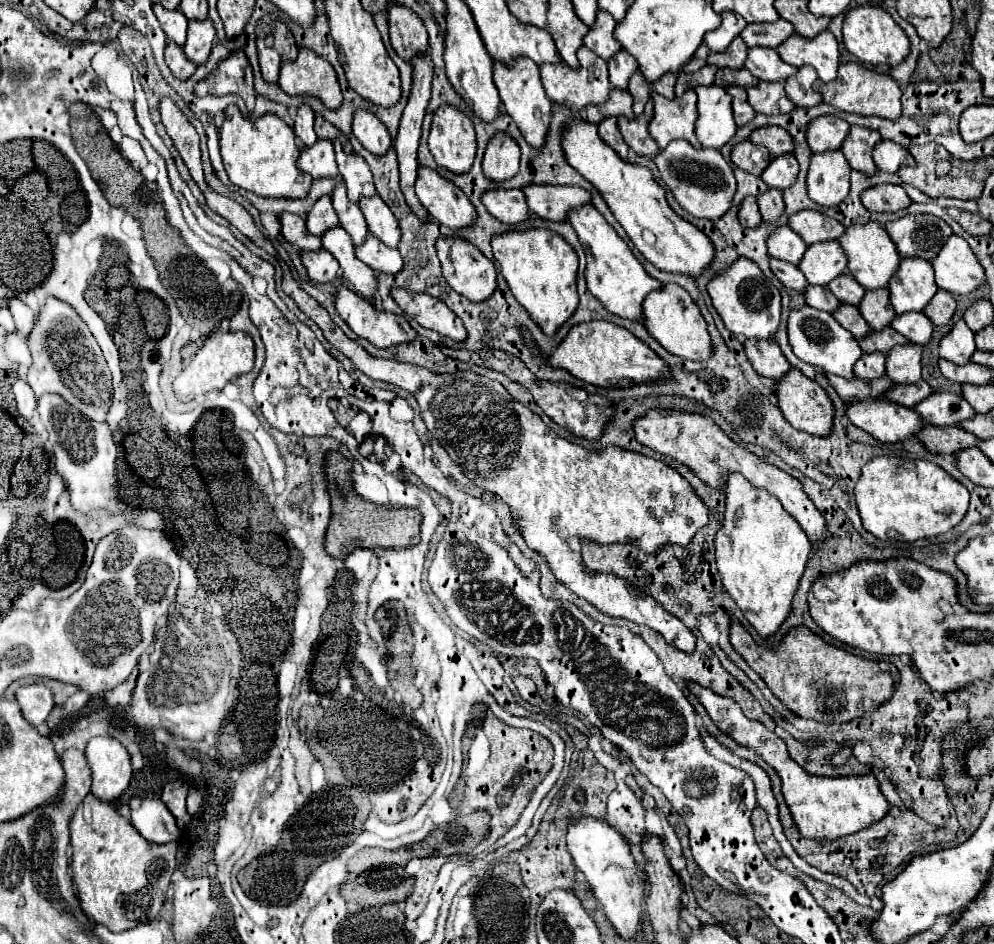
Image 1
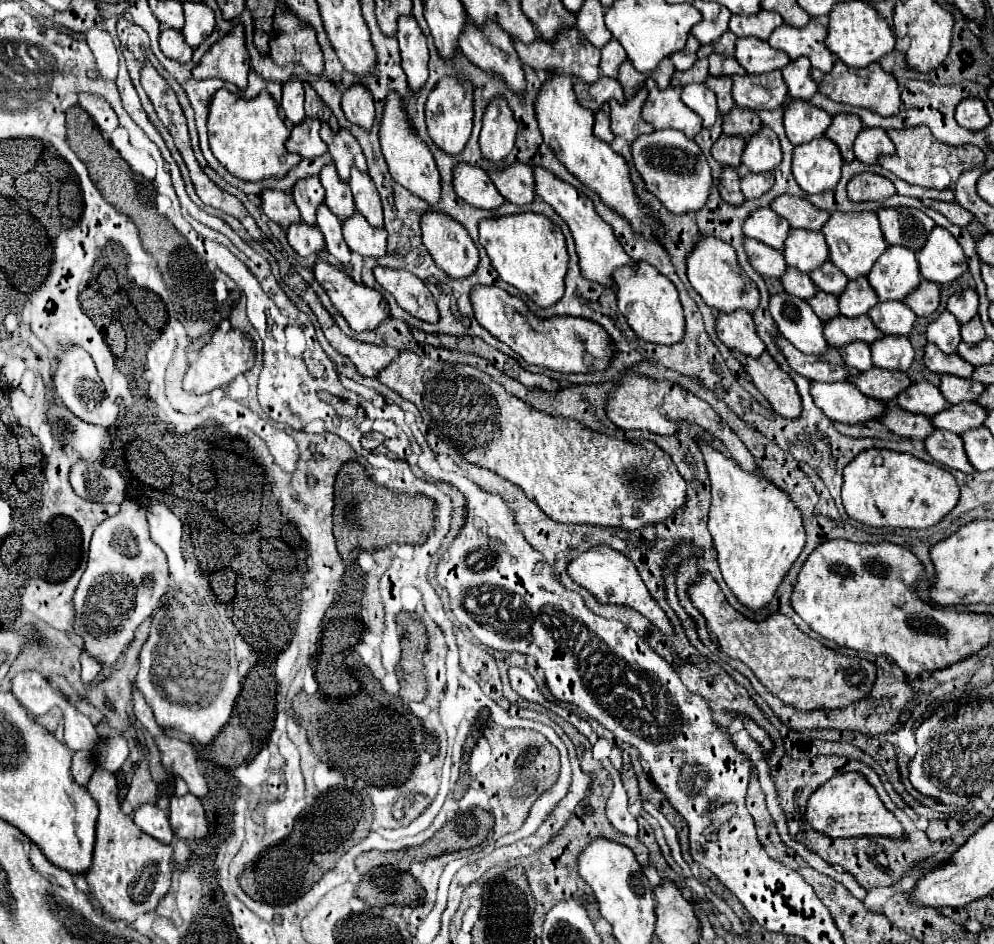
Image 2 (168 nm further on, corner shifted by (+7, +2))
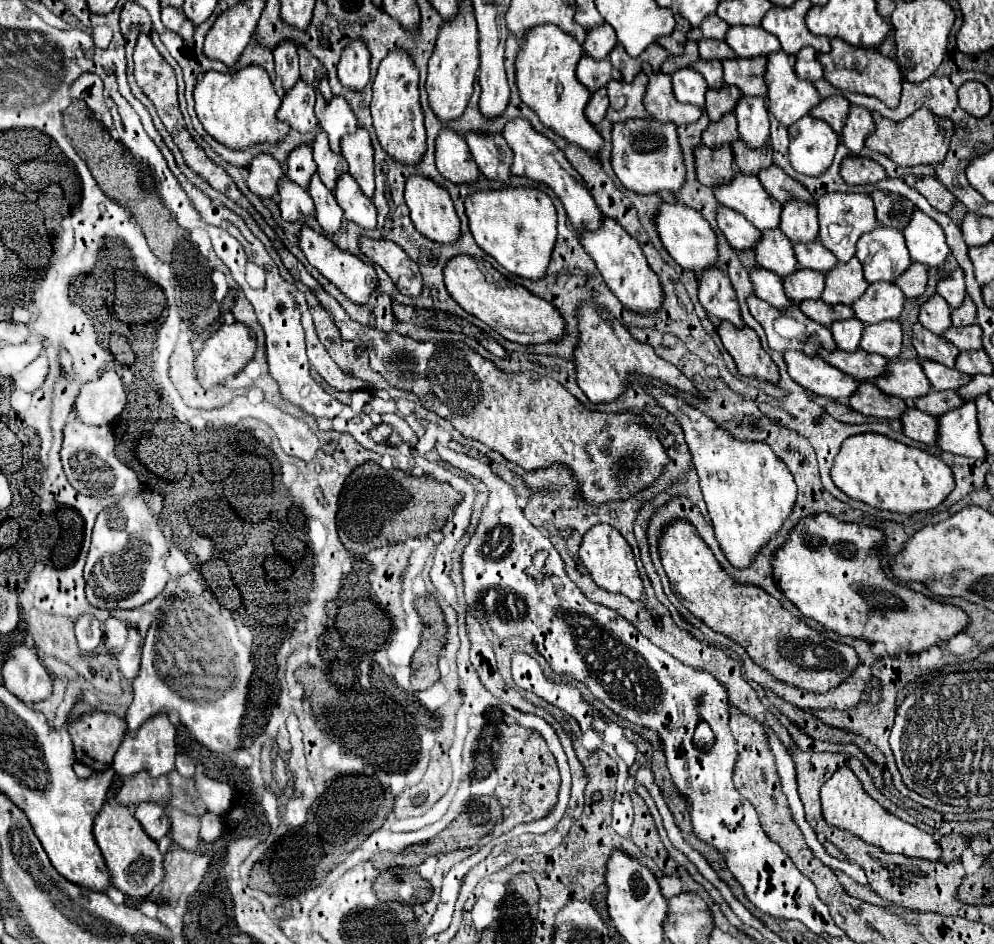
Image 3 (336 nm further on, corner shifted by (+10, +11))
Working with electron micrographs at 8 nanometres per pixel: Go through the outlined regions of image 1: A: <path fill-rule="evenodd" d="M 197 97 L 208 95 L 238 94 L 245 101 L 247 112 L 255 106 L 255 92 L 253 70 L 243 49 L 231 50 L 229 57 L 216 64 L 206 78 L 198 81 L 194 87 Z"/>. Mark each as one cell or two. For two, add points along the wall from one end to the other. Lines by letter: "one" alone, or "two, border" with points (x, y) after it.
A: one

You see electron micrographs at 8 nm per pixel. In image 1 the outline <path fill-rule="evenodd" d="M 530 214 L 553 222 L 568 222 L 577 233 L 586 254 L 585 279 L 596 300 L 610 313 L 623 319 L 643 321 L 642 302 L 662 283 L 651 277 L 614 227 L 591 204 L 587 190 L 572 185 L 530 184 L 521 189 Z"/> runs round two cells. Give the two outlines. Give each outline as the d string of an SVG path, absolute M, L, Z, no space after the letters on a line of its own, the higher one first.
M530 184L521 189L530 214L553 222L568 222L568 212L591 203L587 190L572 185Z
M591 203L568 212L568 221L586 254L586 284L590 293L610 313L623 319L643 321L642 302L648 293L660 289L662 283L644 270L627 243L602 216Z

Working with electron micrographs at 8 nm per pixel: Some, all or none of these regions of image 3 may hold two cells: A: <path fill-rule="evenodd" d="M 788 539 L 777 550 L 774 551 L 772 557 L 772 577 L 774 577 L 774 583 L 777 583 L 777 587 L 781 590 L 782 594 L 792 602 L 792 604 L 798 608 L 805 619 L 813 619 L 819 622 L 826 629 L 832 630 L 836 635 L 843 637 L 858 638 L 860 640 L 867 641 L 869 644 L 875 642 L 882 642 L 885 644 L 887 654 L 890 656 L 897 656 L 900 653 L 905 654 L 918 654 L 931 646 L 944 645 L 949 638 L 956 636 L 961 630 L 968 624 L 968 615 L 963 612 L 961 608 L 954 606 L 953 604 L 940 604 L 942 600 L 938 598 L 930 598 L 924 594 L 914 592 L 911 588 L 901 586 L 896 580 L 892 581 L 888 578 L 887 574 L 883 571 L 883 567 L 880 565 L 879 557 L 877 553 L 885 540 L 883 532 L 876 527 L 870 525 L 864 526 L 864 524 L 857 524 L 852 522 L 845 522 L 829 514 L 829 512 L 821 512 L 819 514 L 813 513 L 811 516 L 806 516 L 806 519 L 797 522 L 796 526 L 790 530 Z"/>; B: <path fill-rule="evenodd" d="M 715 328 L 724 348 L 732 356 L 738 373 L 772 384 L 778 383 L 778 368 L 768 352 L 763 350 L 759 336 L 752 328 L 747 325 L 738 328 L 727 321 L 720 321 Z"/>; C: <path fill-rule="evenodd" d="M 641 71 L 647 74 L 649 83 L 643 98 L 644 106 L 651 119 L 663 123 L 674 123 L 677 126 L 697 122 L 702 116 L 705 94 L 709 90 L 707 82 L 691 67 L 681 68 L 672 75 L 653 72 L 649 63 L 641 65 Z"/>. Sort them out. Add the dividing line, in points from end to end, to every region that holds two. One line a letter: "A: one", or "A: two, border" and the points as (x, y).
A: one
B: one
C: two, border (671, 75), (670, 82), (673, 95), (680, 101), (702, 108)

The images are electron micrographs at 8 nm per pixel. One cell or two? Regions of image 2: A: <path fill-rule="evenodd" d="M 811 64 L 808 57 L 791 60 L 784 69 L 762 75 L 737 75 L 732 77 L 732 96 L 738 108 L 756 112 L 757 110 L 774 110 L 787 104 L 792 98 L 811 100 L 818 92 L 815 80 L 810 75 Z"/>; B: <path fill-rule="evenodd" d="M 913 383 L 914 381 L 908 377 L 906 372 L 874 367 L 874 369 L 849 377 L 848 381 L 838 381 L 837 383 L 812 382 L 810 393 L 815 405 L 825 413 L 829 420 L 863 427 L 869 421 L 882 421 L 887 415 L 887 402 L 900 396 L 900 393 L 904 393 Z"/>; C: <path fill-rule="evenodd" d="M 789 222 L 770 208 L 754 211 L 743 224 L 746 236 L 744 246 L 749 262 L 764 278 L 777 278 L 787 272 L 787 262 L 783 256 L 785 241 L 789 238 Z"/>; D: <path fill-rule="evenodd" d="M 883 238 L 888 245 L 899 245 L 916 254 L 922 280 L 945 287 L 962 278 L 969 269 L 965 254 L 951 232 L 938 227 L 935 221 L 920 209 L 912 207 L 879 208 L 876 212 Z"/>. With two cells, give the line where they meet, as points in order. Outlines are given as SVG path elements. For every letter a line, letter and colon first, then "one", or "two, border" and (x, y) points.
A: two, border (780, 70), (788, 95), (791, 98)
B: two, border (848, 380), (865, 395), (886, 402)
C: two, border (746, 238), (752, 237), (781, 252)
D: two, border (936, 226), (928, 234), (923, 246), (916, 254)

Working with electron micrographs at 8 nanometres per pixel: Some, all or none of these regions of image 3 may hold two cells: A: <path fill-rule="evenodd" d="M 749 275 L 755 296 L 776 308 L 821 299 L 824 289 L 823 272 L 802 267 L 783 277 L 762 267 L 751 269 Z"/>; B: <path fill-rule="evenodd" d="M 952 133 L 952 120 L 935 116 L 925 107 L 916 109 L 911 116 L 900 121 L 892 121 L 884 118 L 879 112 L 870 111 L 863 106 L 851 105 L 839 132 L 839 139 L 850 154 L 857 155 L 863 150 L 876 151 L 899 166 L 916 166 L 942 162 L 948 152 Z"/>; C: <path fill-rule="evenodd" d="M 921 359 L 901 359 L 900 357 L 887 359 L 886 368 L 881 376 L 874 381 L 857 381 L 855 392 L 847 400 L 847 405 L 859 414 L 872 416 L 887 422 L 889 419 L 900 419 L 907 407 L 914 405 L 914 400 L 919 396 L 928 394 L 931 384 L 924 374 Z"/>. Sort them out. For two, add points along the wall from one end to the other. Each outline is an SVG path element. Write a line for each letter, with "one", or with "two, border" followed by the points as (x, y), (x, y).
A: two, border (782, 277), (781, 284), (784, 293), (794, 303)
B: two, border (871, 111), (874, 128), (865, 138), (864, 149)
C: two, border (873, 381), (886, 394), (899, 397), (907, 406)

